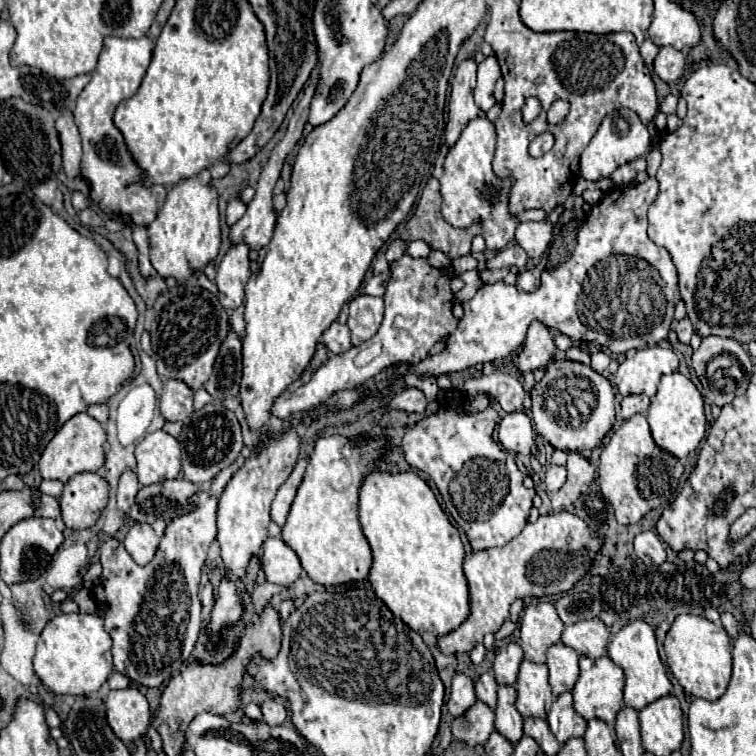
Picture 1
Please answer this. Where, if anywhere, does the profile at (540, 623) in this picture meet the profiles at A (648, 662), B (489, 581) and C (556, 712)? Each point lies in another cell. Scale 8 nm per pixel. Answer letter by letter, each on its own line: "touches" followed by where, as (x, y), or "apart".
A: apart
B: touches (539, 598)
C: apart

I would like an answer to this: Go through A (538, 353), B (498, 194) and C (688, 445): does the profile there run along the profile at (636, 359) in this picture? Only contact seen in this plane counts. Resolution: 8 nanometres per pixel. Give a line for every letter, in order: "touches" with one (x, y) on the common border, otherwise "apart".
A: apart
B: apart
C: touches (660, 379)

